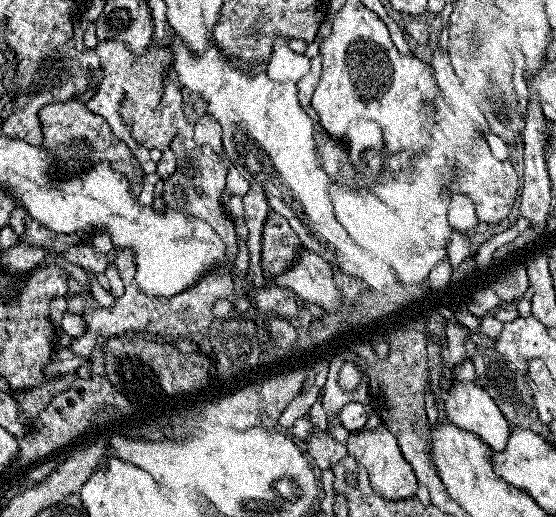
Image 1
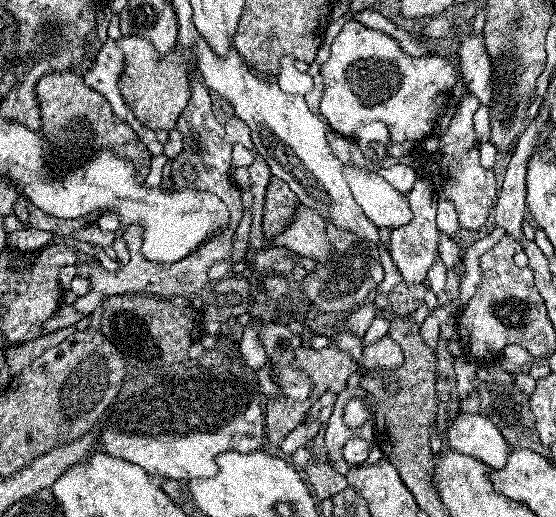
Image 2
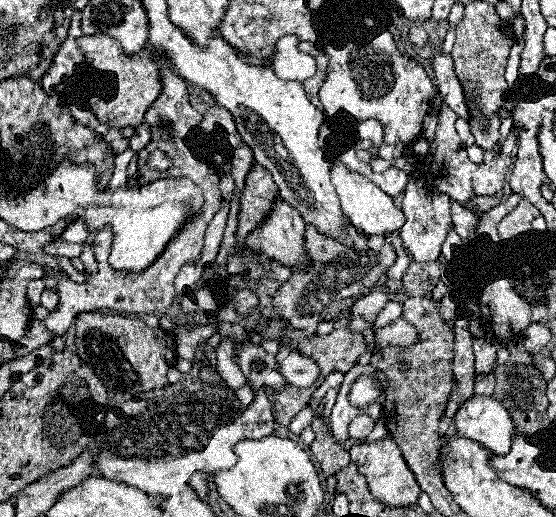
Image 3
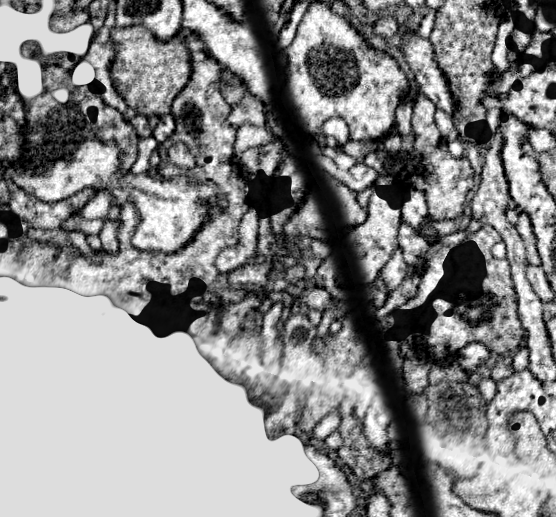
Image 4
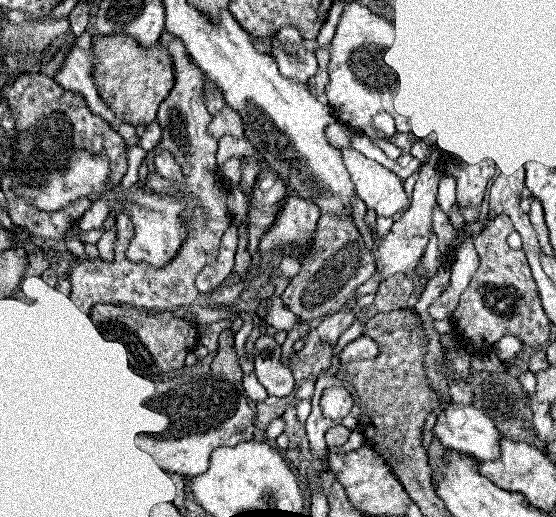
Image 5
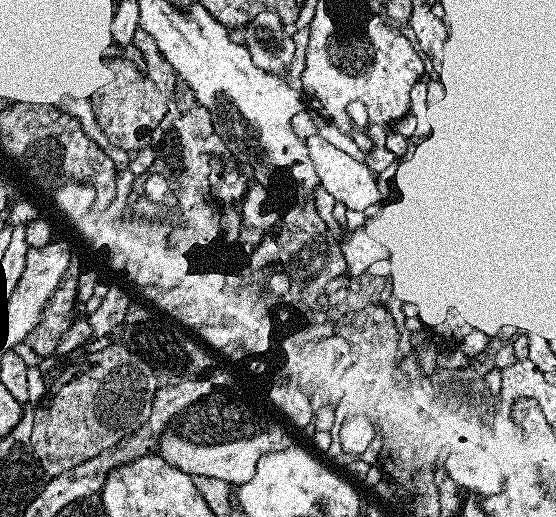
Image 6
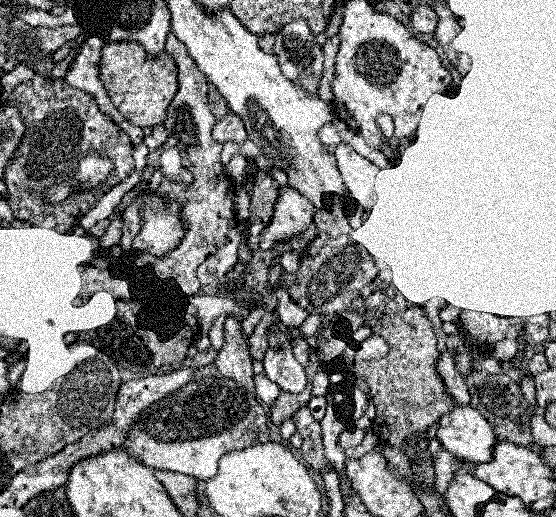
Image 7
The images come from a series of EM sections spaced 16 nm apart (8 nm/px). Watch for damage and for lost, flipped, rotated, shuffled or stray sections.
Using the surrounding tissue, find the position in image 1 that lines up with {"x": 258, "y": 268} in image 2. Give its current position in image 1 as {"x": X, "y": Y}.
{"x": 262, "y": 308}

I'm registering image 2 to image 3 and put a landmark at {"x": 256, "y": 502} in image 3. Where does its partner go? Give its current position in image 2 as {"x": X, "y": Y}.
{"x": 240, "y": 516}

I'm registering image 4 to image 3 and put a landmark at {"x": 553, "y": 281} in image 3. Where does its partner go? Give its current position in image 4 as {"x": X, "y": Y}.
{"x": 502, "y": 303}

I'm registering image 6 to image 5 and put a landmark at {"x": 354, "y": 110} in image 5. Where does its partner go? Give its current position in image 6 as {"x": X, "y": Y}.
{"x": 326, "y": 97}

